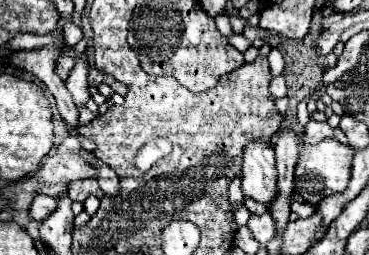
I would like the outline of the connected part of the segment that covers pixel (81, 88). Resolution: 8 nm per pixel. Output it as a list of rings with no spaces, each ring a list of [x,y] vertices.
[[[81,54],[81,56],[77,56],[75,66],[73,66],[69,78],[65,80],[65,86],[67,86],[67,90],[73,94],[77,106],[79,106],[79,104],[85,104],[85,102],[89,100],[87,74],[89,74],[89,60],[87,60],[87,54]]]

